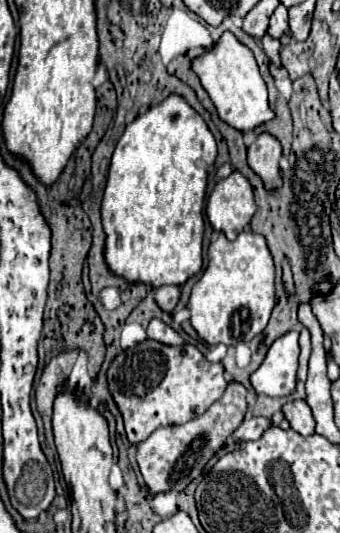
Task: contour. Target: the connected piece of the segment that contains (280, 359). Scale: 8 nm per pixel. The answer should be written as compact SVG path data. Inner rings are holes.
M290 330L288 334L276 338L260 368L250 376L254 392L264 396L290 394L296 386L298 354L300 346L296 330Z

